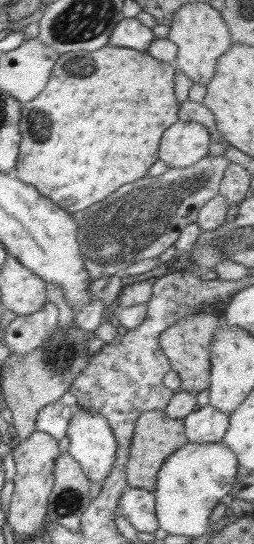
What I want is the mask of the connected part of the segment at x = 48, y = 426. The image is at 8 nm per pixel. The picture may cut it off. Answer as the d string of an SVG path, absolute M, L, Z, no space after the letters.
M60 400L44 406L35 422L36 431L47 432L59 441L67 436L68 423L74 409L74 407L64 406Z

